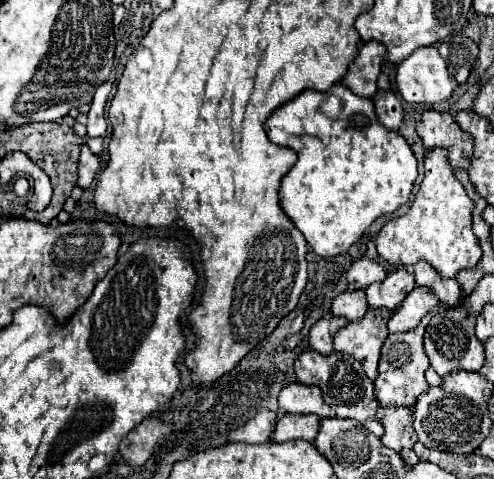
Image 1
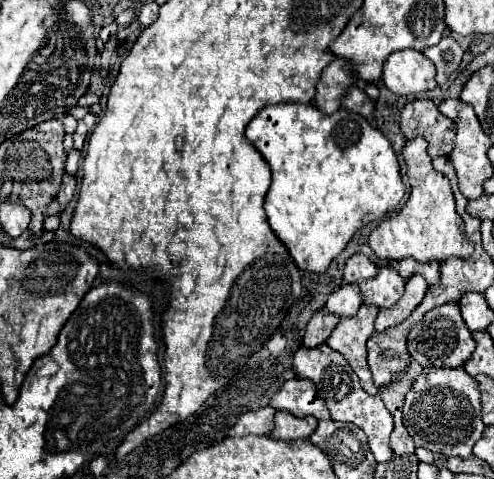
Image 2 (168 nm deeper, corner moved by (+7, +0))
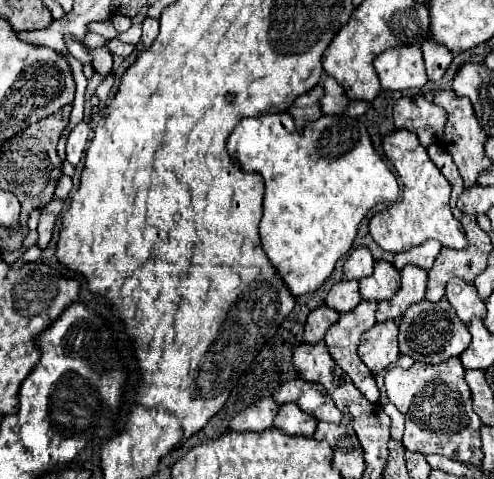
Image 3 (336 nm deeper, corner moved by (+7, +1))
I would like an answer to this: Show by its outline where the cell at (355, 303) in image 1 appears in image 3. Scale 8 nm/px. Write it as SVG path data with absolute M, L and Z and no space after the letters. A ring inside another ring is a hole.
M343 280L337 282L331 292L327 294L327 306L345 314L351 312L359 302L361 302L361 294L359 294L359 282L357 280Z

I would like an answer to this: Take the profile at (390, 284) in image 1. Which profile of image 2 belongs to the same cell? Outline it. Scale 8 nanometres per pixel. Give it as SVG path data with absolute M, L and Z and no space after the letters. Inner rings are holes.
M381 267L373 279L365 279L359 283L363 303L377 307L393 307L397 299L403 295L405 281L397 273L395 267Z

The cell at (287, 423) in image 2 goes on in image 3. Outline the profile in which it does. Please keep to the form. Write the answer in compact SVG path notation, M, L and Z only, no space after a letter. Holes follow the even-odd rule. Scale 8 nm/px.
M283 404L273 426L281 430L283 434L301 434L301 436L313 436L317 428L317 420L311 414L305 414L299 410L297 404Z

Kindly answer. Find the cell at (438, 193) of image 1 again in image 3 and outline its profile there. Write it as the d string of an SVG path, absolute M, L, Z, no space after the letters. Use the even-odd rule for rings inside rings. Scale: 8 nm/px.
M397 130L383 138L383 150L403 180L403 198L385 212L379 212L371 218L369 222L371 238L383 250L393 254L411 250L423 244L425 240L437 240L447 248L465 250L467 238L463 234L463 226L459 220L455 220L449 208L451 184L441 174L441 170L433 166L433 162L427 156L427 150L419 144L419 138L413 132Z

